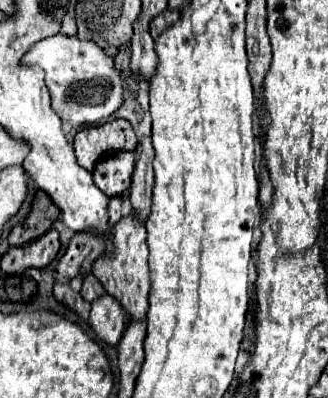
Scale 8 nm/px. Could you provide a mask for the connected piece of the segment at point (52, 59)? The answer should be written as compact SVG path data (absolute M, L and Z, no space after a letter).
M75 35L47 37L31 47L23 57L27 65L39 65L45 71L45 83L51 93L51 107L71 127L103 123L123 103L123 77L115 67L115 55L107 55L97 43L77 39Z

